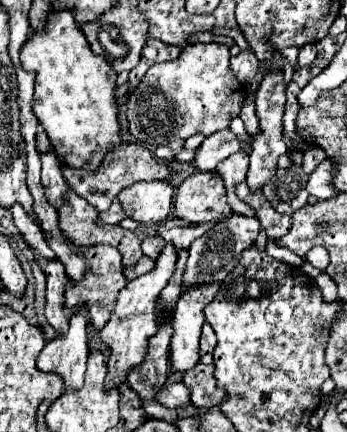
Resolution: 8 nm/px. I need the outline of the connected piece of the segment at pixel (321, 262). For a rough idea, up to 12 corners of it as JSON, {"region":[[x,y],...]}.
{"region":[[313,247],[305,255],[315,268],[325,270],[329,253],[323,247]]}

